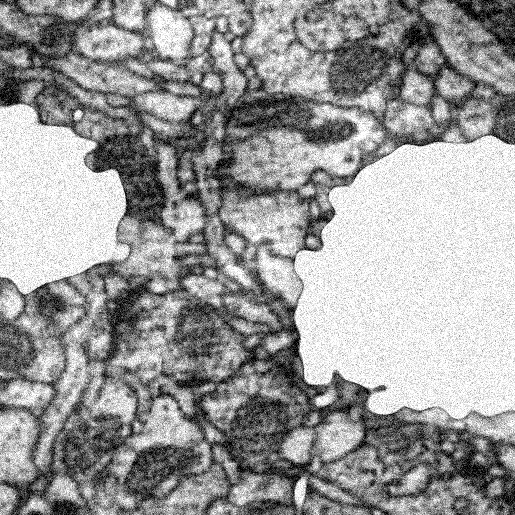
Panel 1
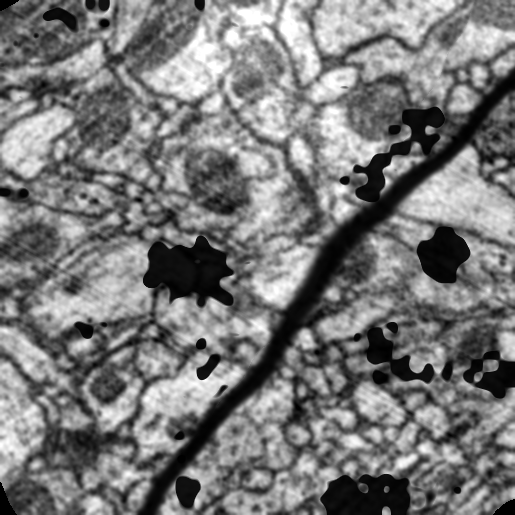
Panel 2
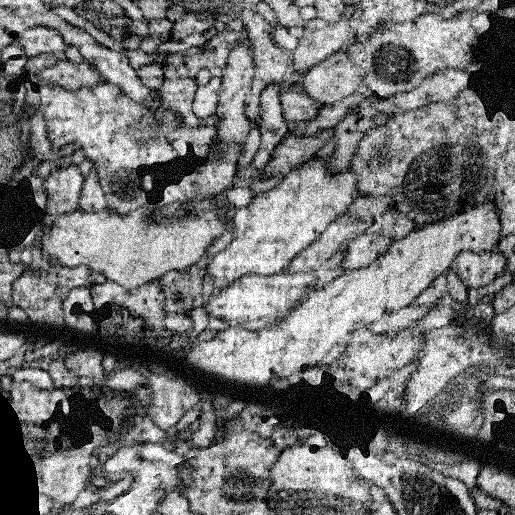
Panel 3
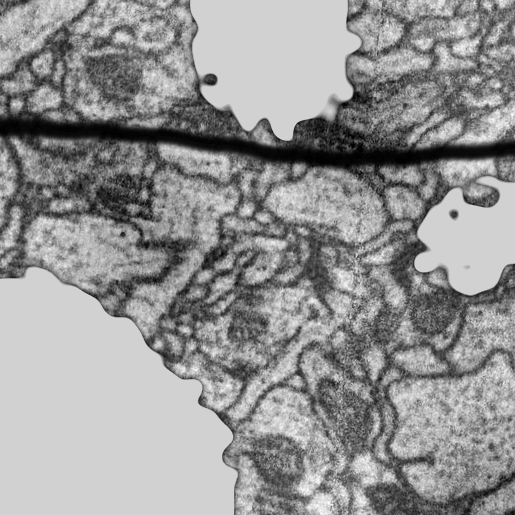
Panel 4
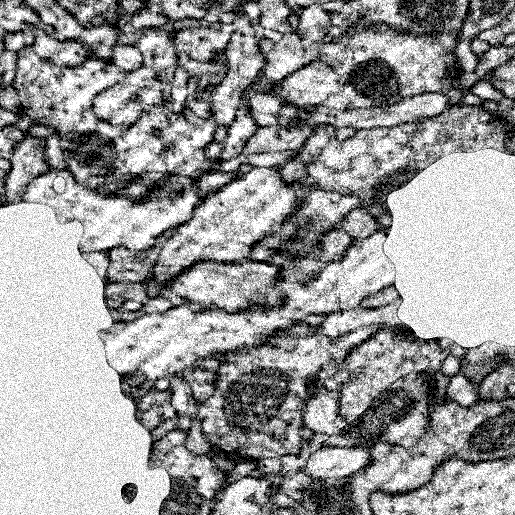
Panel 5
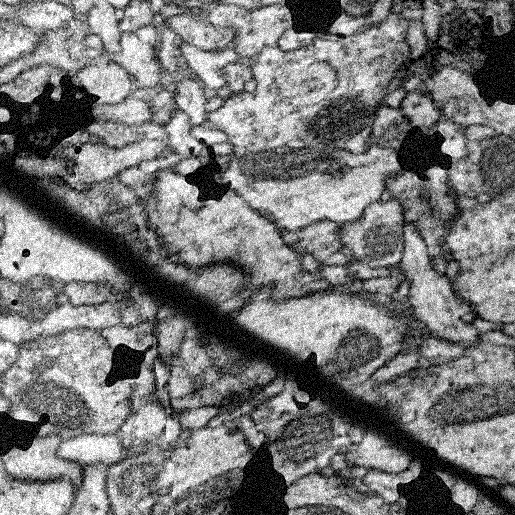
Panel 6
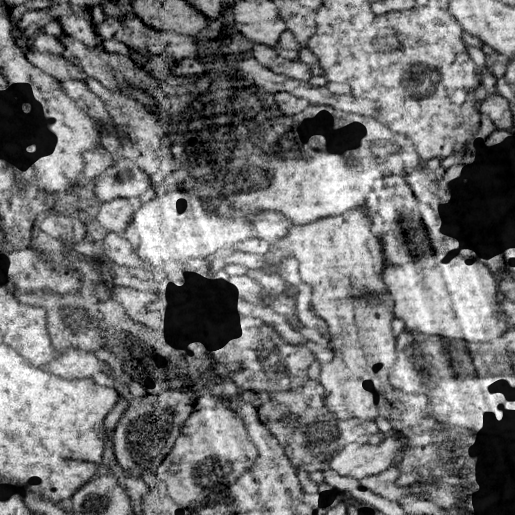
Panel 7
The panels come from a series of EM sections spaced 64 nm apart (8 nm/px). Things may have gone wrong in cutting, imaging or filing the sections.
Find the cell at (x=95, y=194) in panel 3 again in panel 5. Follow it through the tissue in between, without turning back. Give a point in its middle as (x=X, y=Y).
(x=54, y=157)

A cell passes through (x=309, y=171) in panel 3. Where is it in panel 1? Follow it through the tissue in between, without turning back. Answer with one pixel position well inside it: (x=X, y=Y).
(x=284, y=219)

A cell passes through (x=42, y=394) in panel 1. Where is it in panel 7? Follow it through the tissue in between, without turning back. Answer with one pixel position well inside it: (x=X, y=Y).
(x=77, y=364)

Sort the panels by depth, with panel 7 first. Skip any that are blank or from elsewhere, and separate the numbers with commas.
7, 4, 1, 2, 6, 5, 3

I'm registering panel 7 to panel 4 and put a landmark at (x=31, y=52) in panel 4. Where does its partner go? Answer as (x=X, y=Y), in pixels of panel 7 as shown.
(x=507, y=59)

